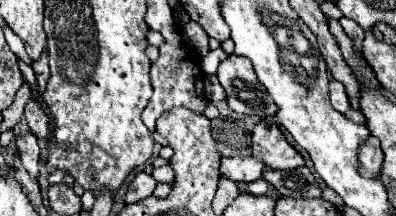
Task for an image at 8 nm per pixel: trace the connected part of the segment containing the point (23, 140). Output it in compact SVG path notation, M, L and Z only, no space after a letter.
M22 132L16 136L16 146L20 152L22 166L36 178L38 166L40 166L40 148L38 148L36 136L32 132Z

